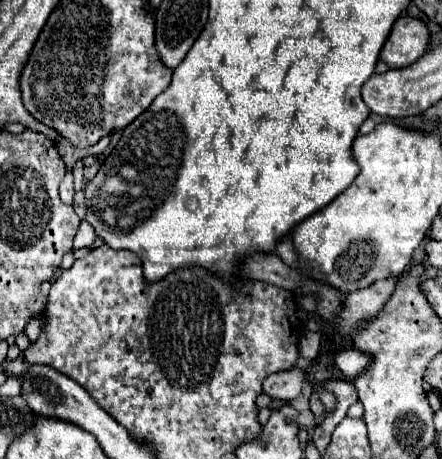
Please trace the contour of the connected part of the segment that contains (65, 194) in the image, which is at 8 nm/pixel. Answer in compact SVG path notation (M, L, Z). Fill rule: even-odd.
M66 172L62 184L60 184L60 198L64 204L72 204L74 196L74 184L72 184L72 172Z

